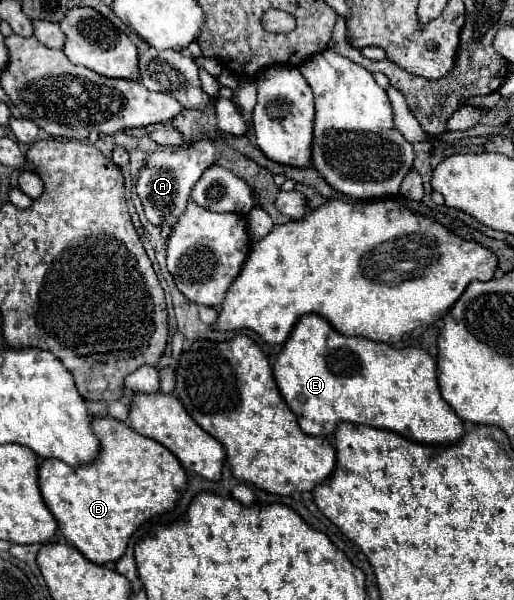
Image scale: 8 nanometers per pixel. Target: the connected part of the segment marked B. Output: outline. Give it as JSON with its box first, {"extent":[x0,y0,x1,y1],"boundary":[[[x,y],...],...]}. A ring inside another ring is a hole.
{"extent":[38,417,186,565],"boundary":[[[92,417],[92,431],[100,439],[98,457],[92,463],[70,467],[58,459],[42,459],[38,463],[38,485],[44,503],[52,511],[58,521],[58,529],[86,559],[98,565],[106,565],[110,561],[118,561],[132,533],[142,525],[146,519],[170,511],[180,493],[186,489],[186,471],[182,469],[180,461],[160,443],[132,431],[128,425],[110,419],[110,417]]]}

